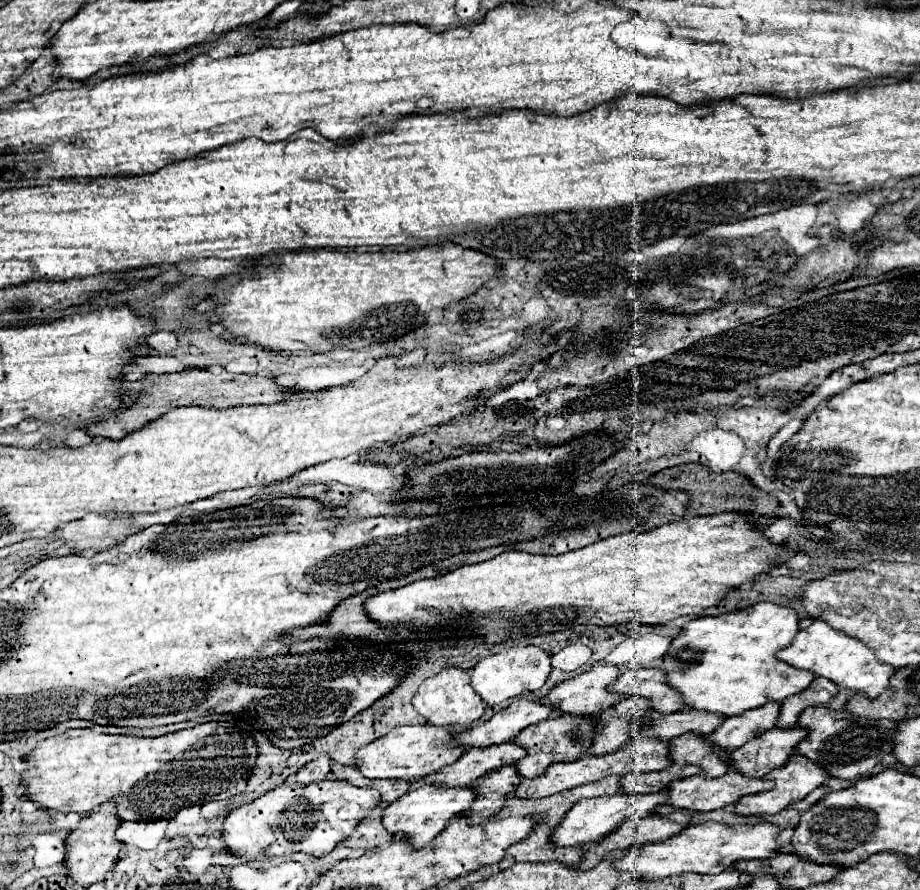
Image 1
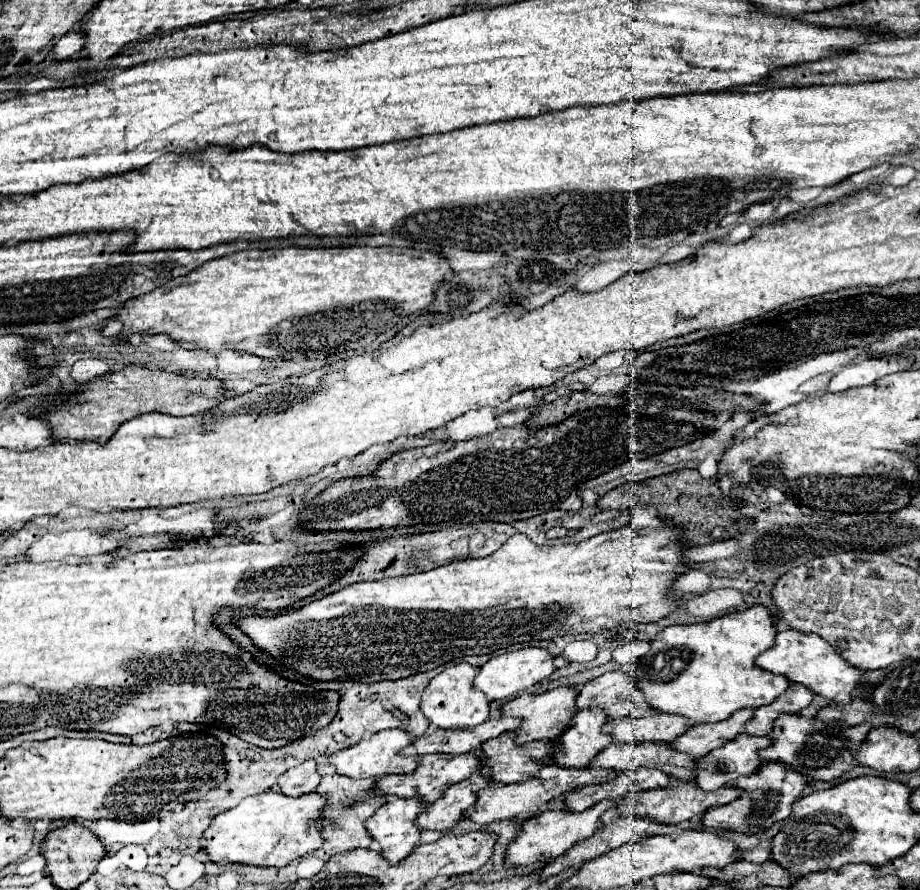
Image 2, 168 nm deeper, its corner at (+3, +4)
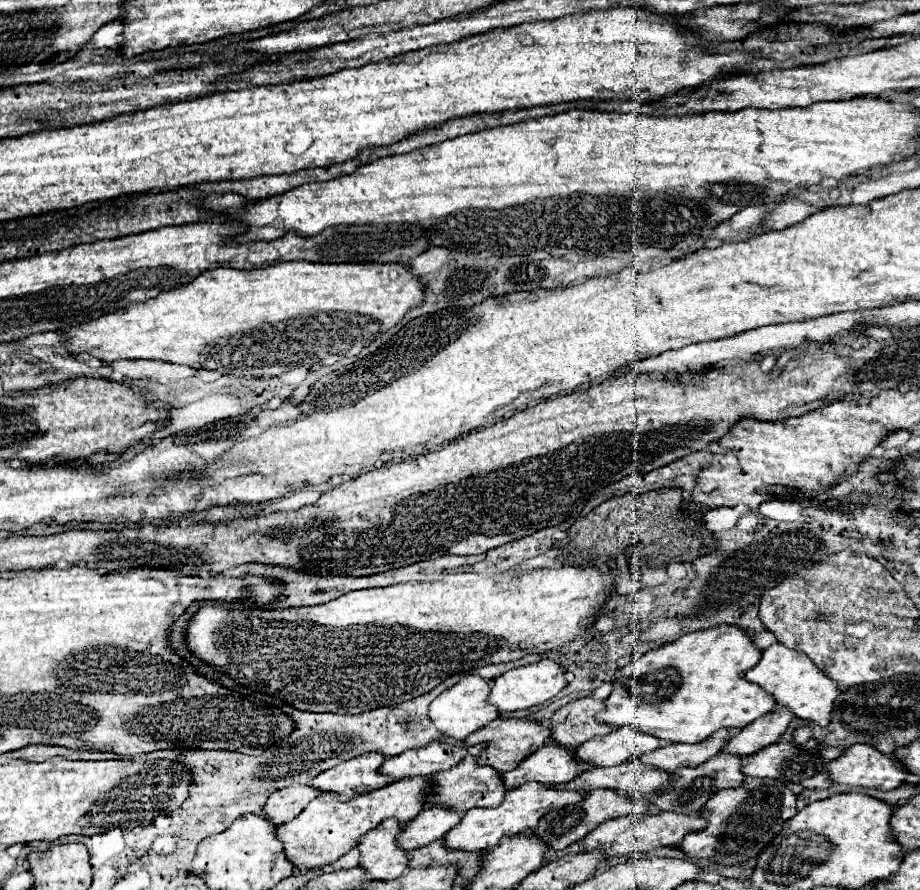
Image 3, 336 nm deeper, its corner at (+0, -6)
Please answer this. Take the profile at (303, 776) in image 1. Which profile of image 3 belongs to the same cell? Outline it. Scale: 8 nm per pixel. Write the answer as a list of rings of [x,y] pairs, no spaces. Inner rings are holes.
[[[302,784],[282,788],[268,798],[268,802],[264,804],[262,816],[268,818],[268,822],[280,826],[296,818],[308,806],[308,802],[312,802],[318,794],[320,794],[318,790]]]

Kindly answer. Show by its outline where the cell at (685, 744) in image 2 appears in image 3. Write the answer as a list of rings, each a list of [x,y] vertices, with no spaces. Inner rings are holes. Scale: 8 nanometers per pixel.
[[[718,730],[716,734],[712,734],[712,738],[706,738],[704,742],[696,742],[696,744],[666,744],[660,746],[658,750],[654,750],[654,754],[644,754],[644,758],[634,758],[646,766],[658,768],[658,770],[666,770],[666,772],[674,772],[676,768],[682,766],[698,766],[702,762],[706,762],[708,758],[716,756],[722,746],[726,744],[726,740],[736,734],[738,730]]]

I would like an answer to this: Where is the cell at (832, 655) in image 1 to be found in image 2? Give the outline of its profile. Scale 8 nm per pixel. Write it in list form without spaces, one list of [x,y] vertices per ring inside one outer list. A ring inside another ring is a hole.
[[[785,630],[777,634],[777,644],[769,648],[767,652],[759,654],[757,664],[773,674],[783,674],[791,682],[799,682],[807,688],[811,688],[815,694],[821,694],[825,698],[831,698],[835,704],[849,704],[853,700],[853,690],[861,684],[861,676],[865,676],[865,670],[853,668],[845,662],[843,656],[837,656],[837,650],[827,644],[827,640],[821,640],[821,636],[805,634],[797,630]]]

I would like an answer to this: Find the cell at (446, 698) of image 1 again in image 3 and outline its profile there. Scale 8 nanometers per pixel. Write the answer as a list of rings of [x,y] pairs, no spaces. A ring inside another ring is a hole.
[[[464,676],[458,684],[454,684],[452,688],[448,688],[446,692],[442,692],[440,696],[436,696],[430,704],[430,718],[436,724],[436,728],[456,740],[464,740],[468,738],[472,732],[484,728],[488,722],[492,722],[496,716],[500,716],[500,712],[496,710],[496,706],[492,706],[488,700],[492,686],[490,682],[486,682],[480,676]]]

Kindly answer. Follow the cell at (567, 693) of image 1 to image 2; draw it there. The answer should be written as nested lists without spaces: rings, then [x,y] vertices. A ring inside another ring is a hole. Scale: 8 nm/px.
[[[559,686],[541,694],[521,694],[509,704],[503,706],[503,716],[519,716],[523,722],[517,728],[517,744],[525,744],[531,740],[553,740],[561,736],[565,728],[569,728],[573,714],[577,712],[575,698],[581,686]]]

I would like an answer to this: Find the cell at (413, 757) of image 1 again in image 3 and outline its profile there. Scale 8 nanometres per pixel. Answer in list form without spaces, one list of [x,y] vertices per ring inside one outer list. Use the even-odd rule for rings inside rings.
[[[378,752],[362,754],[326,772],[320,772],[310,782],[310,786],[320,792],[334,792],[336,796],[340,796],[342,802],[344,798],[354,798],[368,790],[376,790],[388,784],[388,778],[380,774],[380,764],[384,762],[384,758],[386,756]]]

